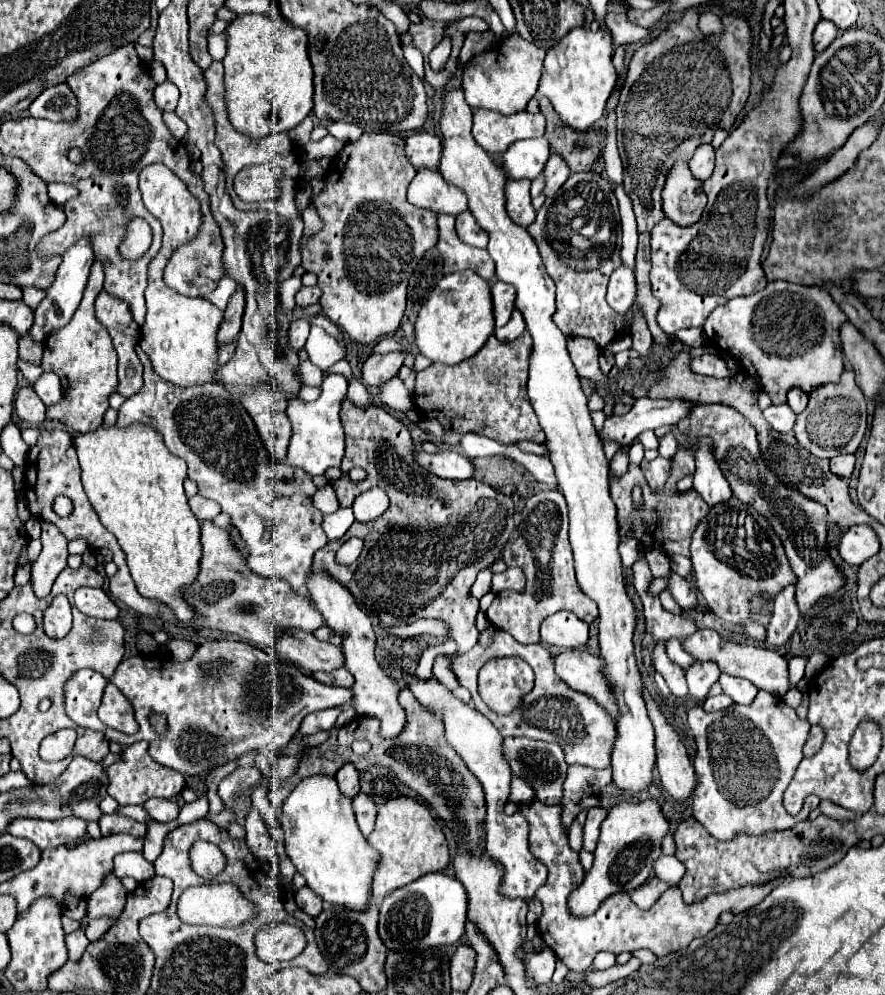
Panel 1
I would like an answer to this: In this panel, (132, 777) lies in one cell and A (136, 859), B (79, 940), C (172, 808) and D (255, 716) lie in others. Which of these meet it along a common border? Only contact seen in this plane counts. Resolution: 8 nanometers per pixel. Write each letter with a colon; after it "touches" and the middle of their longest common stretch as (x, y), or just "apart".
A: apart
B: apart
C: touches (156, 797)
D: touches (153, 758)

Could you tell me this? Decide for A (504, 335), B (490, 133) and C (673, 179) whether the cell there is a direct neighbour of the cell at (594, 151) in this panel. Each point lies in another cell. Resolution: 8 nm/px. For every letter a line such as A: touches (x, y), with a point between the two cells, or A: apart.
A: apart
B: touches (545, 122)
C: apart

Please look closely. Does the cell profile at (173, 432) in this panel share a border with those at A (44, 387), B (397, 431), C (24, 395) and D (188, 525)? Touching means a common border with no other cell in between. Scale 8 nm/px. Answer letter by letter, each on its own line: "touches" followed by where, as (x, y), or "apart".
A: apart
B: touches (315, 552)
C: apart
D: touches (162, 438)

